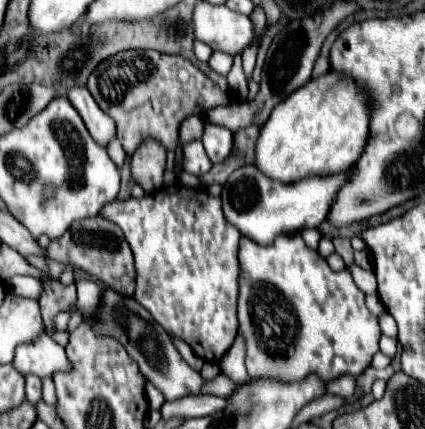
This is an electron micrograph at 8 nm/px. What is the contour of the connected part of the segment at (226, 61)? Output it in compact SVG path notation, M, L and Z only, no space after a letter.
M214 52L212 54L212 58L210 58L210 68L214 70L214 72L218 72L218 74L228 74L230 72L230 68L232 68L232 58L230 56L226 56L224 52Z

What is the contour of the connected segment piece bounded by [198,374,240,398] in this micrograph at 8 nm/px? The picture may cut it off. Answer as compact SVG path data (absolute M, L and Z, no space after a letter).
M218 374L214 380L206 382L206 384L200 388L198 394L214 394L214 396L226 398L226 396L234 394L238 388L240 388L238 382L232 382L226 374Z

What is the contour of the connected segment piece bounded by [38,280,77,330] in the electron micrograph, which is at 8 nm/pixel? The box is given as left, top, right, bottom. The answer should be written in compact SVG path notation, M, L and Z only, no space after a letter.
M46 280L42 288L42 296L38 298L42 318L46 327L52 330L52 316L68 311L77 302L75 283L64 285L58 280Z

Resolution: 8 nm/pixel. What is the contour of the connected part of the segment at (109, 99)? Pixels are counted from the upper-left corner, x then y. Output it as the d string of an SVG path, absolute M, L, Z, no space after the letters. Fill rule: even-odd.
M126 50L94 68L88 90L96 104L116 122L116 136L126 154L132 154L144 138L156 138L166 150L178 148L178 128L186 116L204 114L210 108L230 102L206 74L190 60L150 50Z

